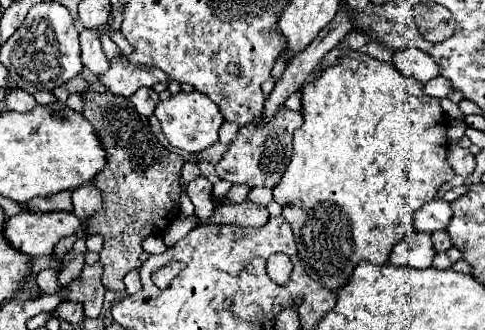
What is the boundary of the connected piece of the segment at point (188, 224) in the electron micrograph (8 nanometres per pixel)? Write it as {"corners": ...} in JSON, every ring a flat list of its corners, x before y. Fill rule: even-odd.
{"corners":[[191,216,191,218,177,218,163,234,163,242,167,248,175,246,175,242,179,238,183,238,189,230,193,230,197,226,197,216]]}

